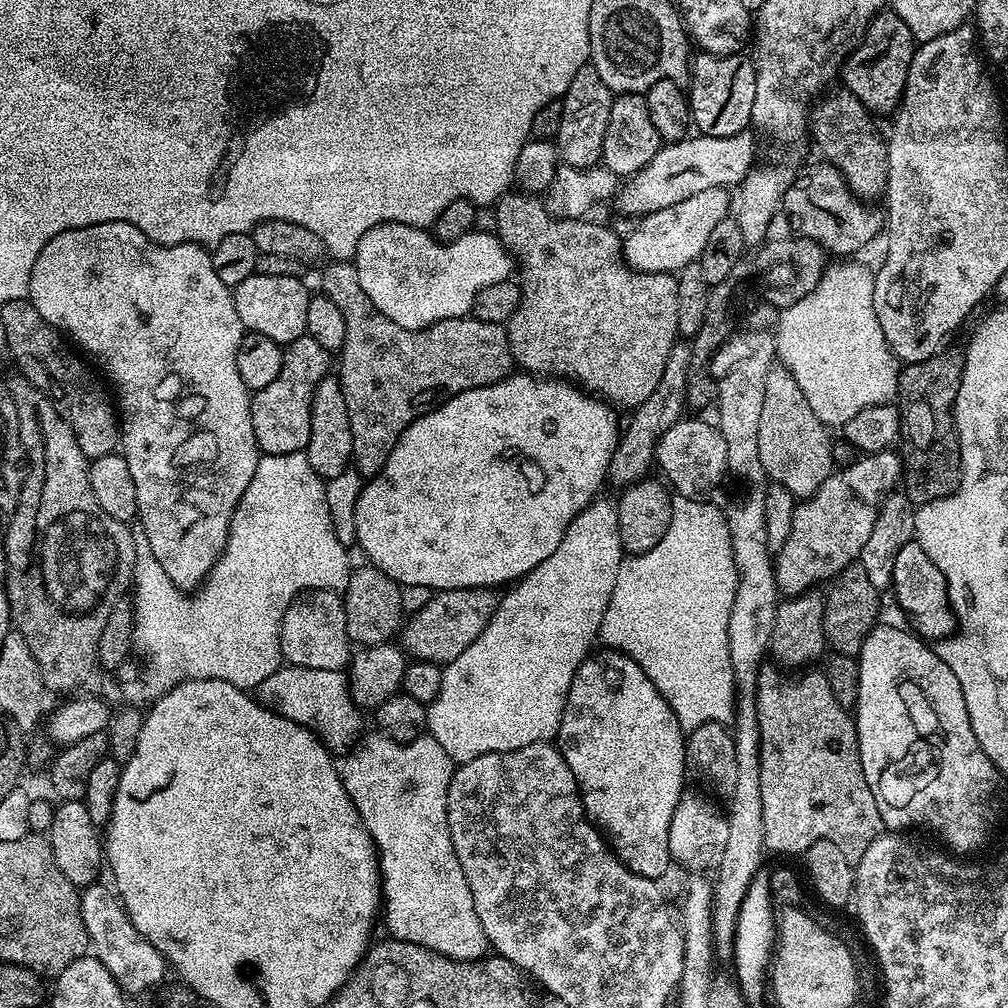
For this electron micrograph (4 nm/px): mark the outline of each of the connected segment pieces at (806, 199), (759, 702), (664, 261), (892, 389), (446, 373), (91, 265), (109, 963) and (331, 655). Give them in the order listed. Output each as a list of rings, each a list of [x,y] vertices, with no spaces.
[[[827,162],[812,164],[800,177],[789,183],[788,189],[782,197],[782,212],[788,215],[788,224],[797,237],[813,240],[821,245],[825,253],[836,255],[836,258],[848,258],[851,252],[860,252],[876,235],[883,233],[886,228],[886,216],[871,203],[859,200],[857,196],[846,186],[842,174],[833,165]]]
[[[765,667],[761,671],[758,687],[756,690],[756,717],[758,718],[758,730],[760,731],[760,778],[762,782],[762,830],[764,831],[764,846],[769,853],[771,852],[796,852],[796,854],[803,853],[807,845],[825,840],[826,842],[834,842],[834,846],[838,846],[838,850],[842,850],[842,854],[846,854],[846,858],[853,862],[860,860],[862,854],[866,854],[866,850],[870,846],[870,842],[874,842],[885,831],[884,823],[882,822],[882,814],[878,814],[878,802],[874,802],[874,794],[870,794],[870,786],[866,786],[866,774],[862,774],[862,762],[860,761],[860,751],[858,750],[858,734],[856,733],[856,721],[853,713],[849,709],[843,708],[838,702],[838,698],[834,698],[834,694],[830,690],[830,682],[824,677],[823,671],[816,670],[816,672],[808,672],[812,670],[804,670],[799,673],[800,680],[784,680],[785,673],[777,670],[775,667]]]
[[[711,188],[694,194],[694,198],[686,198],[686,202],[678,202],[674,206],[666,206],[666,210],[651,212],[649,216],[639,217],[636,229],[622,240],[622,255],[625,264],[636,272],[671,272],[679,273],[681,268],[699,261],[702,250],[706,246],[708,236],[718,226],[718,222],[729,219],[728,188]]]
[[[844,260],[829,265],[819,283],[804,298],[779,311],[774,331],[779,363],[787,366],[798,382],[812,412],[828,428],[842,428],[854,414],[872,405],[893,401],[899,391],[901,361],[889,350],[873,306],[873,269]]]
[[[332,260],[329,265],[324,272],[322,292],[330,298],[330,302],[338,305],[338,310],[342,310],[342,318],[346,318],[346,342],[344,349],[338,353],[338,379],[346,398],[346,410],[350,414],[351,463],[361,477],[371,478],[378,475],[382,466],[386,466],[390,450],[394,450],[398,438],[404,433],[406,426],[410,426],[410,422],[414,422],[419,416],[425,416],[460,392],[497,384],[499,380],[513,375],[514,361],[508,341],[508,329],[502,324],[459,316],[439,320],[422,330],[406,330],[398,326],[398,322],[390,322],[390,318],[378,311],[370,298],[366,298],[366,290],[362,290],[362,285],[358,282],[355,263]]]
[[[102,222],[98,226],[82,226],[78,230],[58,234],[58,238],[50,238],[50,242],[46,242],[30,274],[28,299],[50,327],[65,337],[72,336],[71,343],[77,349],[85,348],[100,363],[101,370],[112,379],[116,387],[114,396],[118,401],[119,447],[126,458],[126,466],[130,466],[130,478],[134,478],[136,514],[138,524],[144,527],[141,528],[142,534],[147,538],[154,558],[158,558],[162,570],[166,570],[166,578],[170,578],[170,582],[185,590],[199,588],[216,565],[218,557],[224,553],[232,515],[242,494],[246,494],[246,486],[250,486],[250,478],[254,478],[254,470],[262,455],[254,438],[250,389],[246,382],[242,382],[242,374],[238,374],[238,348],[242,346],[246,330],[242,326],[242,318],[238,318],[238,310],[234,310],[232,289],[222,282],[222,278],[218,278],[214,270],[211,251],[202,244],[159,244],[146,238],[138,226],[130,226],[130,222]]]
[[[97,882],[83,889],[80,892],[80,909],[91,951],[102,962],[102,966],[110,970],[121,990],[129,997],[140,996],[163,982],[166,969],[164,955],[145,936],[138,934],[119,896],[109,885],[107,888],[103,882]]]
[[[313,589],[293,600],[280,627],[281,657],[292,666],[342,670],[352,656],[347,634],[343,597],[328,589]]]

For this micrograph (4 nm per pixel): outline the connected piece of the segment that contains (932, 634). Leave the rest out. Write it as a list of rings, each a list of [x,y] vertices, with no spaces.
[[[911,540],[898,552],[894,562],[892,591],[899,606],[917,625],[915,631],[926,640],[947,639],[955,633],[957,620],[948,599],[948,583],[938,566],[915,540]]]

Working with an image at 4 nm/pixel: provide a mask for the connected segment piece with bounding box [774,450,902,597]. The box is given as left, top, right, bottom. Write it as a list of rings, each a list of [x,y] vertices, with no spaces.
[[[899,451],[869,452],[859,458],[861,460],[846,465],[844,469],[833,471],[812,496],[801,499],[795,505],[789,536],[774,556],[776,587],[785,597],[798,596],[802,592],[815,589],[820,586],[816,584],[822,583],[823,580],[831,581],[846,565],[857,563],[860,559],[860,551],[863,550],[863,546],[870,539],[871,531],[874,530],[882,498],[888,496],[901,483],[902,465]]]

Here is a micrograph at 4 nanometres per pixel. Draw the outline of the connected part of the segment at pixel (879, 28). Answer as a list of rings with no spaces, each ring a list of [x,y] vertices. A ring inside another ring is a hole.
[[[881,10],[868,23],[867,30],[859,37],[856,49],[847,53],[842,64],[842,84],[863,102],[869,113],[891,113],[904,97],[906,74],[918,47],[917,40],[898,14]]]

